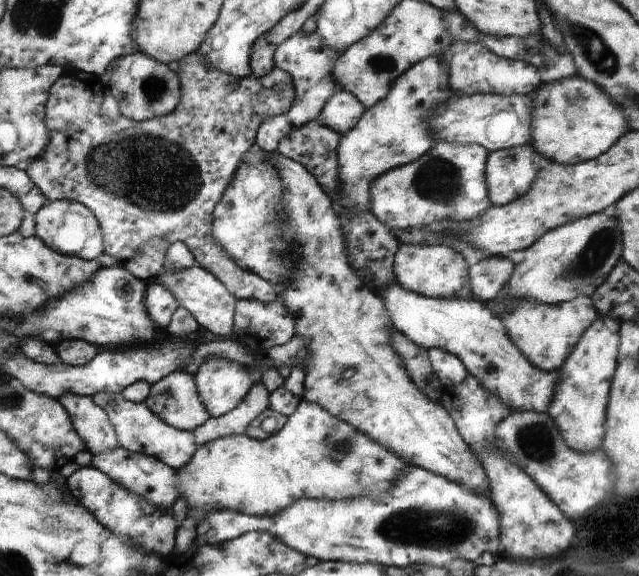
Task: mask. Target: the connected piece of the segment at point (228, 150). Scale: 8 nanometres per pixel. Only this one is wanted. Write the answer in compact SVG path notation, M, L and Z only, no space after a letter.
M198 52L191 53L186 57L181 57L178 63L179 70L177 74L179 75L181 88L180 104L178 104L176 110L169 113L168 116L152 118L146 121L131 120L124 116L119 117L117 121L109 121L107 115L104 113L102 103L102 96L106 94L107 90L102 85L99 77L73 69L65 71L60 80L52 86L52 90L48 96L48 104L45 105L45 125L48 127L50 135L49 144L45 147L45 155L39 157L39 159L33 161L33 163L28 163L24 168L27 170L27 173L33 177L33 181L39 185L41 191L45 193L45 198L49 199L50 202L68 200L80 202L82 205L87 206L100 223L101 235L104 239L104 253L115 257L120 264L123 264L129 259L138 257L139 253L145 249L145 243L149 241L149 239L153 239L153 237L165 239L170 245L180 242L191 251L196 264L213 274L213 277L216 277L217 281L221 281L221 283L227 287L229 293L232 293L237 299L257 299L257 301L261 301L262 303L270 303L277 298L279 289L271 282L259 277L259 275L237 265L231 258L231 255L228 255L228 251L213 237L212 229L214 227L215 208L221 202L221 197L224 197L225 189L228 189L232 180L235 180L234 174L238 170L241 161L243 161L243 157L245 157L245 155L249 153L249 149L252 149L253 145L256 144L256 133L259 131L260 126L267 117L285 115L295 103L296 93L292 78L285 71L275 66L271 69L270 75L266 77L255 77L255 75L253 75L254 77L249 77L249 79L247 79L247 77L234 77L231 74L220 71L217 67L213 67L213 65L211 65L203 55L199 55Z

